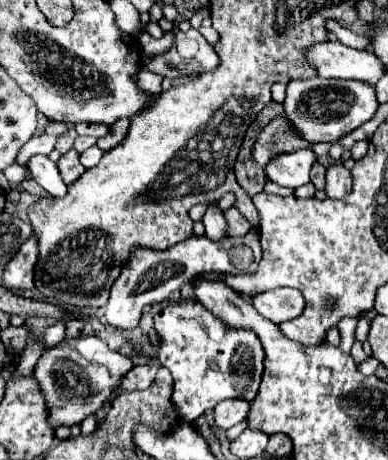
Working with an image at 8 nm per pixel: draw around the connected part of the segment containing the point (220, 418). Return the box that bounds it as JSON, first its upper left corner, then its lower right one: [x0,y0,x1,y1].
[215,400,251,428]

